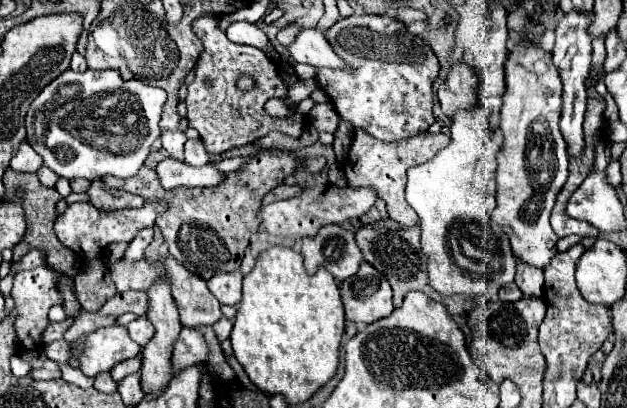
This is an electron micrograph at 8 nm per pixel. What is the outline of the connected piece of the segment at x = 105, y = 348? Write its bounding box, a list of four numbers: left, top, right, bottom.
[70,323,142,377]

